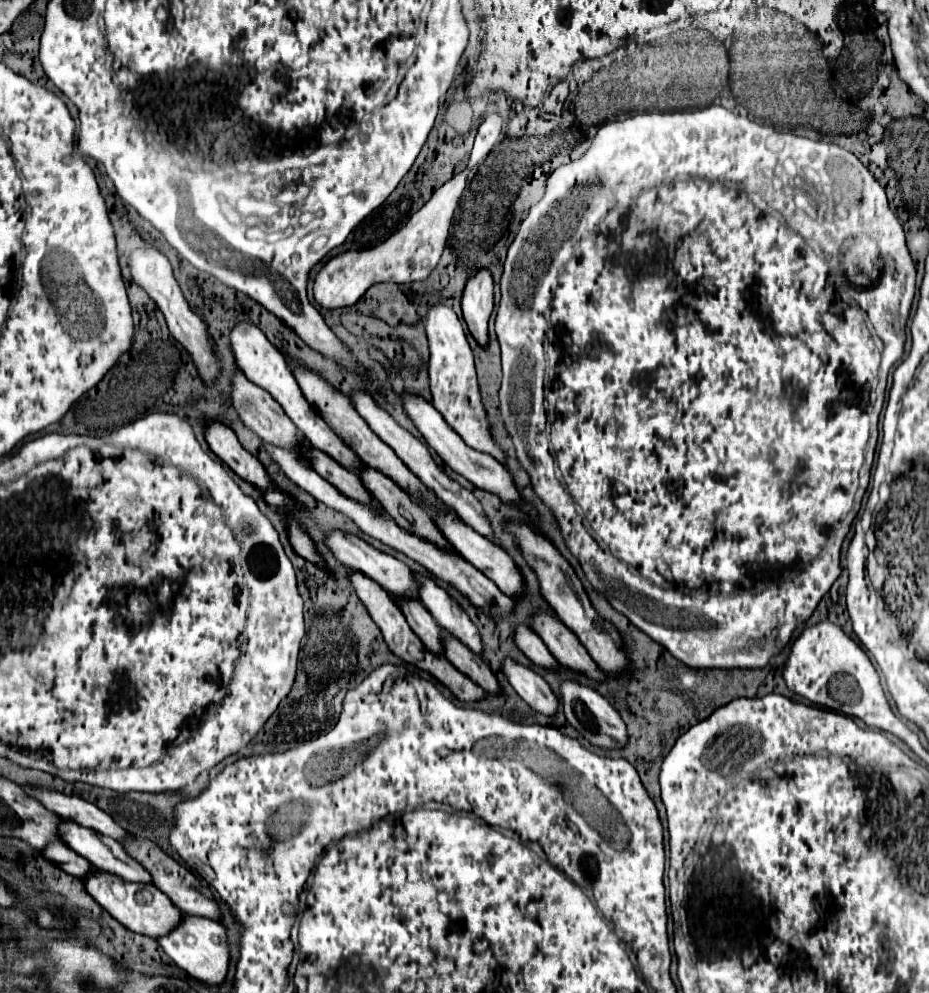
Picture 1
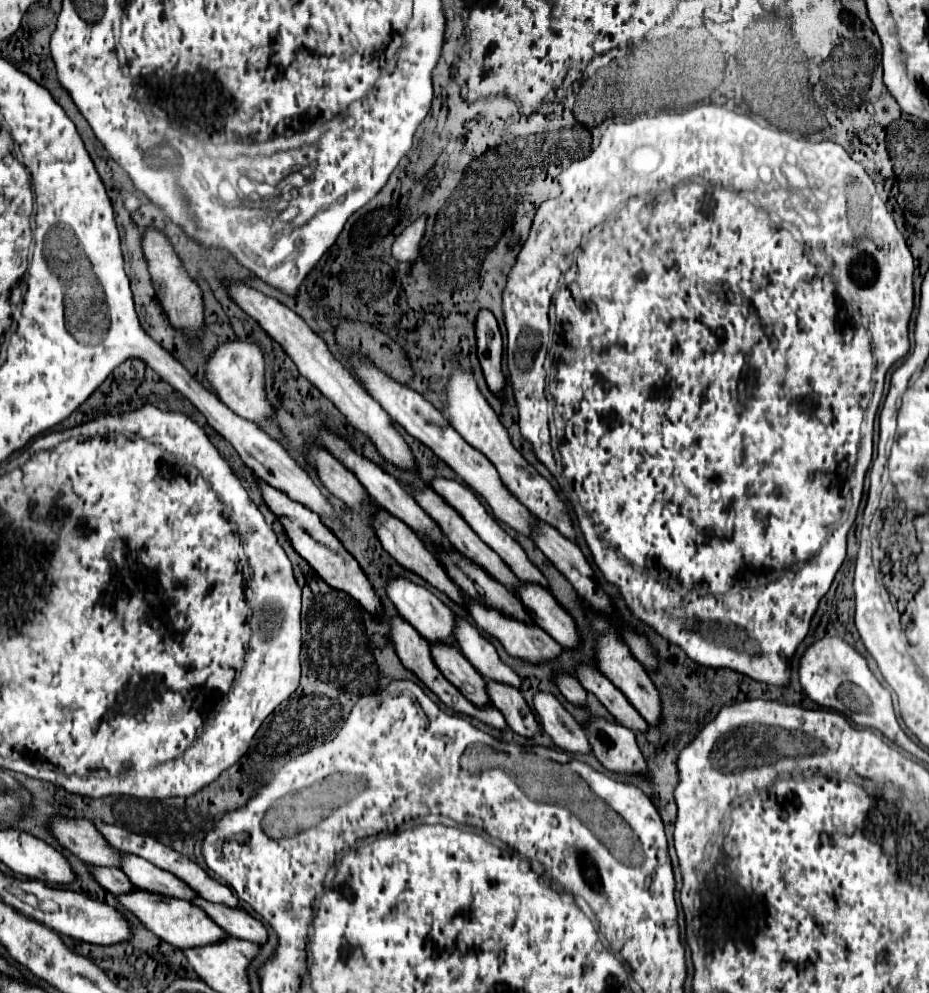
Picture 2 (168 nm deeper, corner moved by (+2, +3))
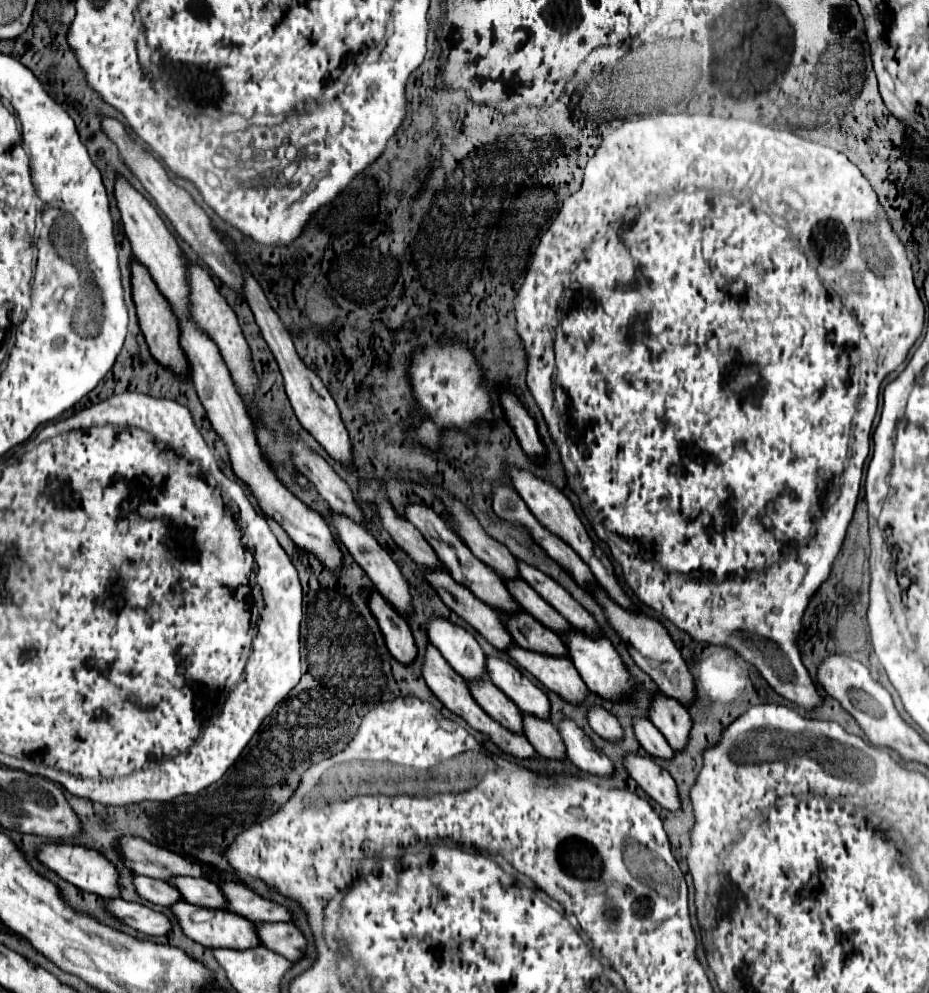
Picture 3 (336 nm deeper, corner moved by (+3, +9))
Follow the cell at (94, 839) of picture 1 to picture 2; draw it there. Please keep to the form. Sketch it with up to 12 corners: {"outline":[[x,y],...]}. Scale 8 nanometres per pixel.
{"outline":[[121,853],[119,869],[139,889],[177,899],[195,895],[181,879]]}

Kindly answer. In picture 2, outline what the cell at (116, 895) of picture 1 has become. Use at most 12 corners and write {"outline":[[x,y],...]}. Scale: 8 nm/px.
{"outline":[[131,889],[117,895],[155,937],[179,949],[225,937],[187,901]]}

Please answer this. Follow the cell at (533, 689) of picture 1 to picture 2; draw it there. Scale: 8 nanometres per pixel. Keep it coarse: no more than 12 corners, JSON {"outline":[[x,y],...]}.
{"outline":[[537,691],[533,705],[557,747],[591,753],[581,725],[553,693]]}

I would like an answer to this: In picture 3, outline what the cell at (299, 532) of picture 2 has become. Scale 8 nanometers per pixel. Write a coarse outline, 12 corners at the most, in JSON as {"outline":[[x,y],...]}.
{"outline":[[378,593],[370,609],[394,659],[412,663],[418,655],[406,619]]}

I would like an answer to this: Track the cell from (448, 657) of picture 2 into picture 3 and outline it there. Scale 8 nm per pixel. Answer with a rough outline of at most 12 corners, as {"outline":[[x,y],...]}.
{"outline":[[468,683],[476,703],[524,735],[522,713],[494,683]]}

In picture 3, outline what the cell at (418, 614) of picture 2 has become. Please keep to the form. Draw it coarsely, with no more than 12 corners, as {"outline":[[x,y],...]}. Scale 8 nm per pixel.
{"outline":[[446,619],[428,623],[430,643],[468,681],[486,681],[476,639]]}

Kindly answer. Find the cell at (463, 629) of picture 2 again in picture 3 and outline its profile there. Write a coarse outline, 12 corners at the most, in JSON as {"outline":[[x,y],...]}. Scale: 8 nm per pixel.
{"outline":[[486,659],[490,681],[524,715],[550,719],[550,701],[516,667]]}

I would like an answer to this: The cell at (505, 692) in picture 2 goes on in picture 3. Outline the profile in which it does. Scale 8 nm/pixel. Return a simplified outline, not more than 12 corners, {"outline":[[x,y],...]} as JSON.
{"outline":[[524,715],[524,733],[542,757],[566,759],[552,723]]}

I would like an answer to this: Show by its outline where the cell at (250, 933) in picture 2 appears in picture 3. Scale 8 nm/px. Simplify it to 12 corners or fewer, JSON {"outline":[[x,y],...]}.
{"outline":[[256,923],[262,945],[296,963],[308,941],[290,923]]}

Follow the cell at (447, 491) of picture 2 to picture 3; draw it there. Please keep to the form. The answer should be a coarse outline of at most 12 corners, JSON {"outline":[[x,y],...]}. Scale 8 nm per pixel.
{"outline":[[518,561],[522,579],[564,619],[604,635],[596,619],[562,585]]}

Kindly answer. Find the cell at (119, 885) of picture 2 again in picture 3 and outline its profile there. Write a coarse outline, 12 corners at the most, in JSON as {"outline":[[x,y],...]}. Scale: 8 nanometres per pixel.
{"outline":[[134,875],[136,891],[162,907],[182,901],[180,891],[160,879]]}

